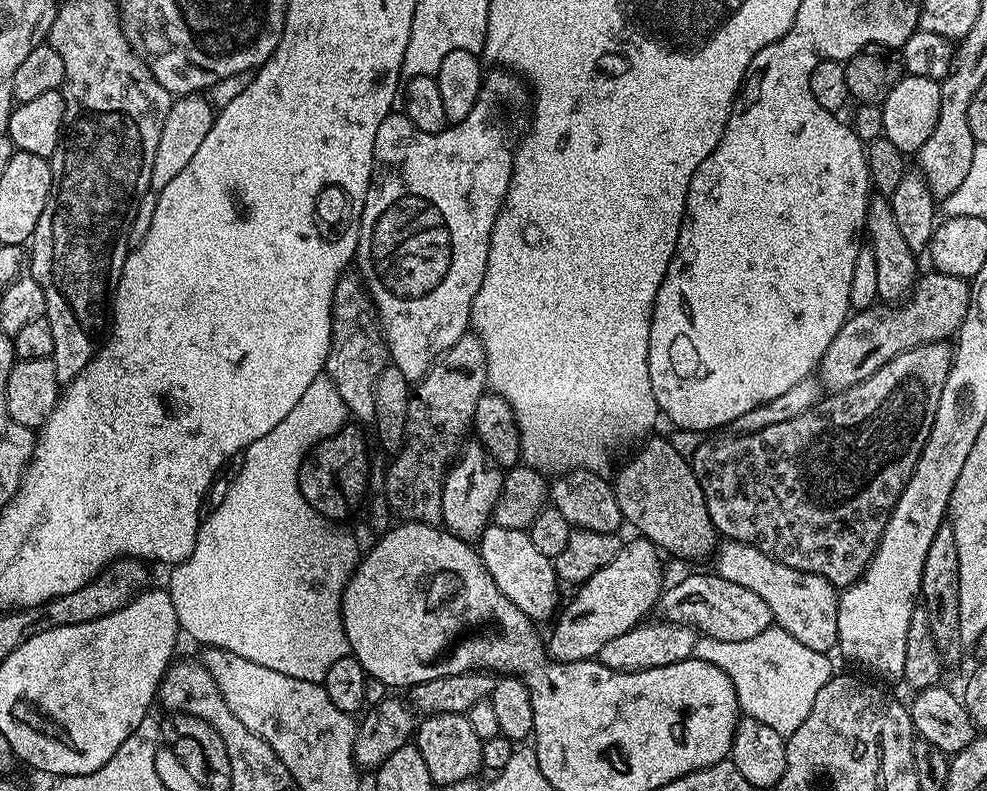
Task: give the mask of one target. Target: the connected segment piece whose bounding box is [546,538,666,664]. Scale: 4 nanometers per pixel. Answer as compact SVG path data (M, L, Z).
M635 539L629 544L628 541L621 543L618 558L579 585L575 589L576 597L568 605L565 603L555 617L551 625L552 637L546 640L546 652L557 664L599 657L606 642L618 638L618 634L626 634L626 630L636 627L649 615L647 612L651 608L653 611L659 605L660 594L666 587L664 568L660 565L661 553L651 540Z

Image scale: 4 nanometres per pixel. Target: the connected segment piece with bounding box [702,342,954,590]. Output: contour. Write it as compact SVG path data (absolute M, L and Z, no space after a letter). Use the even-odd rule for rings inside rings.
M948 342L920 344L917 348L890 358L890 362L886 362L886 366L882 366L873 376L866 378L858 386L848 388L843 394L832 394L821 399L816 407L798 418L790 418L790 422L778 422L778 426L766 426L766 430L757 432L732 434L729 435L729 440L714 445L712 453L708 456L708 465L705 466L704 472L702 468L702 483L704 497L717 533L728 540L737 540L754 546L778 562L782 562L786 566L794 566L794 570L818 574L835 584L837 589L843 590L848 585L855 584L863 577L868 563L872 561L872 556L876 553L876 548L888 525L890 514L894 510L906 482L910 482L918 458L930 438L930 430L934 426L934 414L938 414L938 398L942 398L942 386L946 386L946 378L950 374L953 351L953 345Z

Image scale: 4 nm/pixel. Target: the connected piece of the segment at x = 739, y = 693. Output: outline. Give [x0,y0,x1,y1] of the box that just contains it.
[694,626,834,738]

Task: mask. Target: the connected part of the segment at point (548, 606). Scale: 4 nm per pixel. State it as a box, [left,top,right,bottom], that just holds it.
[478,524,561,621]

